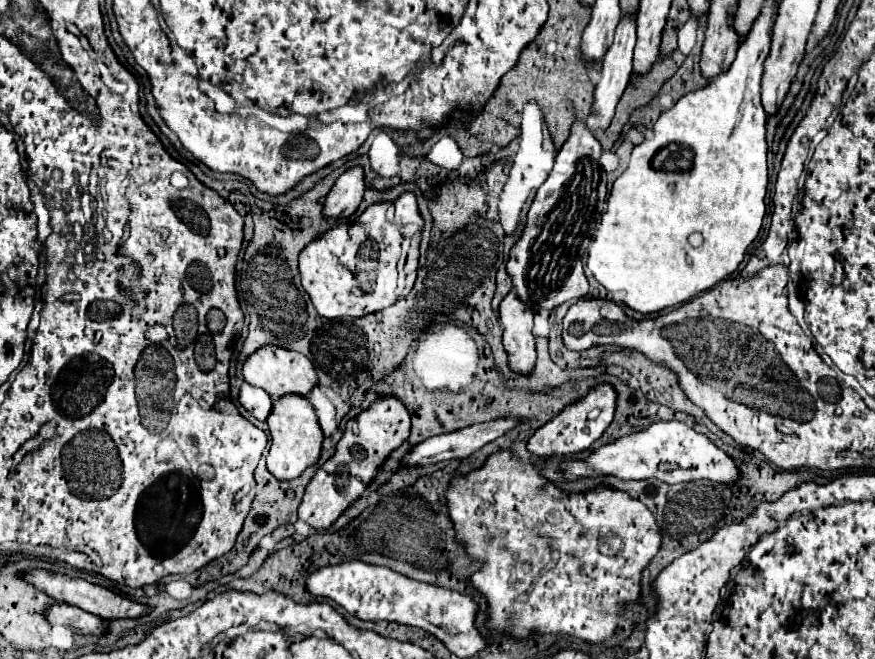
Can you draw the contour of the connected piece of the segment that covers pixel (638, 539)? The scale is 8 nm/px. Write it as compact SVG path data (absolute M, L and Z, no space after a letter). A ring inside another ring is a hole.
M500 451L488 457L488 461L484 463L484 467L468 473L466 477L456 477L450 487L446 489L446 497L448 497L448 509L450 509L450 517L456 529L456 537L458 541L464 541L468 547L468 553L476 559L482 559L482 569L472 575L472 583L474 587L478 587L486 597L488 597L488 629L492 631L510 631L510 635L518 641L530 637L530 633L540 631L540 633L566 633L570 637L582 637L584 641L590 643L602 643L604 639L612 637L614 629L618 627L620 621L620 613L622 613L622 605L626 601L636 601L640 597L640 573L642 569L648 565L648 561L658 553L660 549L660 531L658 531L658 523L654 521L652 513L640 503L630 499L628 493L622 491L614 491L610 487L598 487L596 491L590 493L574 493L574 495L566 495L564 491L560 491L558 487L550 485L546 479L540 477L538 467L534 461L520 461L514 459L512 453L508 451ZM606 533L610 533L610 541L616 537L616 547L608 545L612 551L610 553L602 553L598 551L598 545L606 545Z

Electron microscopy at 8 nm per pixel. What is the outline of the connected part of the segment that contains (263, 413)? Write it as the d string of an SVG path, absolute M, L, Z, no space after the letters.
M244 383L240 387L240 403L242 407L252 413L258 421L266 421L266 417L270 415L272 411L272 399L270 395L264 391L264 389L258 389L258 387L252 387L248 383Z

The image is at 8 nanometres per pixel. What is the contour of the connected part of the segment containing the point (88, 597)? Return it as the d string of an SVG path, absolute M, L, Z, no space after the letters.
M32 571L32 573L26 573L26 581L30 581L34 587L38 587L40 591L44 591L46 595L50 595L52 599L56 599L58 603L68 603L68 605L74 605L74 607L80 607L82 611L88 611L100 619L138 619L138 617L144 617L152 611L152 607L148 605L142 605L142 603L136 603L136 601L130 601L130 599L124 599L104 587L98 587L98 585L92 585L92 583L86 583L82 579L70 579L66 575L54 575L50 571Z

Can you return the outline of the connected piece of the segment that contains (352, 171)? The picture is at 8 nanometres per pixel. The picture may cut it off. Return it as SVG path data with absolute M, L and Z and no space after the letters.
M350 167L346 173L338 177L332 191L326 195L322 215L324 217L350 217L364 195L364 169L362 167Z

